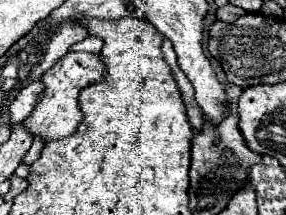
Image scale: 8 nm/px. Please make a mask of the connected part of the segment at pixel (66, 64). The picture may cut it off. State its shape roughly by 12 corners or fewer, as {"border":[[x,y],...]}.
{"border":[[67,52],[43,74],[25,126],[43,140],[73,134],[79,92],[105,80],[99,54]]}

